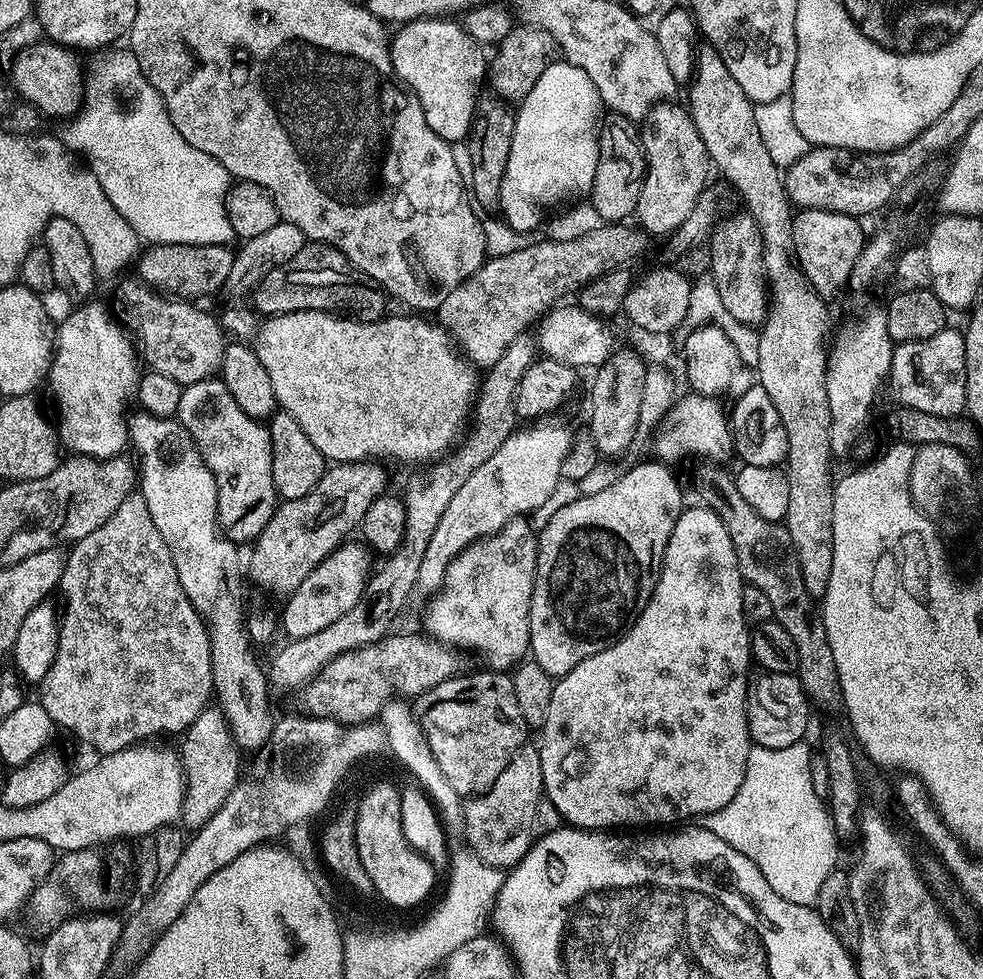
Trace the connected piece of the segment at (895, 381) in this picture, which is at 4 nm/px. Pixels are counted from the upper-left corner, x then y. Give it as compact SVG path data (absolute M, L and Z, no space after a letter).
M945 326L934 338L918 342L896 344L892 350L890 386L896 391L903 407L924 410L926 414L959 417L966 408L966 342L963 331L955 332L952 326Z

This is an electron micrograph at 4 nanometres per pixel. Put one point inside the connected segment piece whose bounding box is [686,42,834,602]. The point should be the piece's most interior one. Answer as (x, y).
(792, 358)

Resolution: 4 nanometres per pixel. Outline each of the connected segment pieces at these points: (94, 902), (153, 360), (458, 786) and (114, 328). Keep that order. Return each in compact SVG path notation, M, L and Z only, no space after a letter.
M95 846L63 853L46 878L31 892L28 924L37 938L49 936L62 922L85 914L112 914L128 900L134 888L134 852L130 847Z
M128 284L124 288L124 312L128 315L127 323L129 325L132 323L136 327L134 336L142 353L143 363L145 360L151 371L166 374L166 378L174 378L174 382L178 382L181 386L213 379L219 373L226 347L226 333L219 319L215 315L211 316L210 313L203 312L195 303L173 300L133 284Z
M504 670L483 671L472 672L469 676L452 676L446 682L438 682L438 686L418 697L420 728L430 742L430 750L434 750L434 758L438 758L438 766L442 766L442 774L446 774L446 782L454 786L461 798L471 798L494 786L494 778L506 770L508 759L524 747L530 735L530 729L523 721L522 711L514 696L511 675Z
M92 303L73 307L76 309L61 324L59 321L54 332L52 367L48 370L46 380L49 385L52 383L52 390L60 406L58 435L63 447L72 454L108 460L111 456L123 453L124 447L127 449L130 444L130 420L127 415L124 417L124 411L128 408L128 400L130 404L136 391L138 352L134 347L133 337L129 333L129 337L124 333L125 325L123 323L120 325L108 313L106 305Z

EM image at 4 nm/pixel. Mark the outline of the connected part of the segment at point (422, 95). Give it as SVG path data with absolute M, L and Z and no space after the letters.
M425 18L423 20L409 20L403 25L404 28L397 36L393 35L390 40L390 47L392 50L392 65L398 74L398 78L407 84L408 88L418 98L418 102L422 106L422 114L426 114L426 126L430 126L430 130L434 130L434 134L438 134L438 138L447 140L449 142L460 142L467 137L472 130L472 122L476 118L476 102L481 99L482 92L480 87L485 87L486 84L486 56L482 53L481 45L477 44L474 38L470 37L468 33L457 24L457 21L452 18Z

